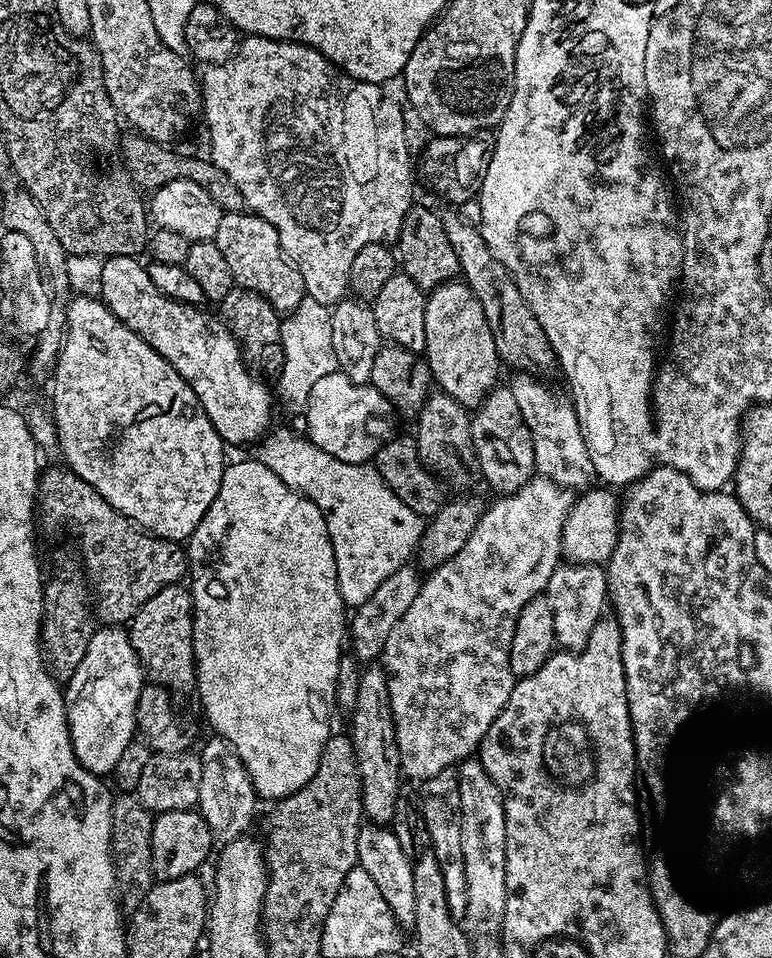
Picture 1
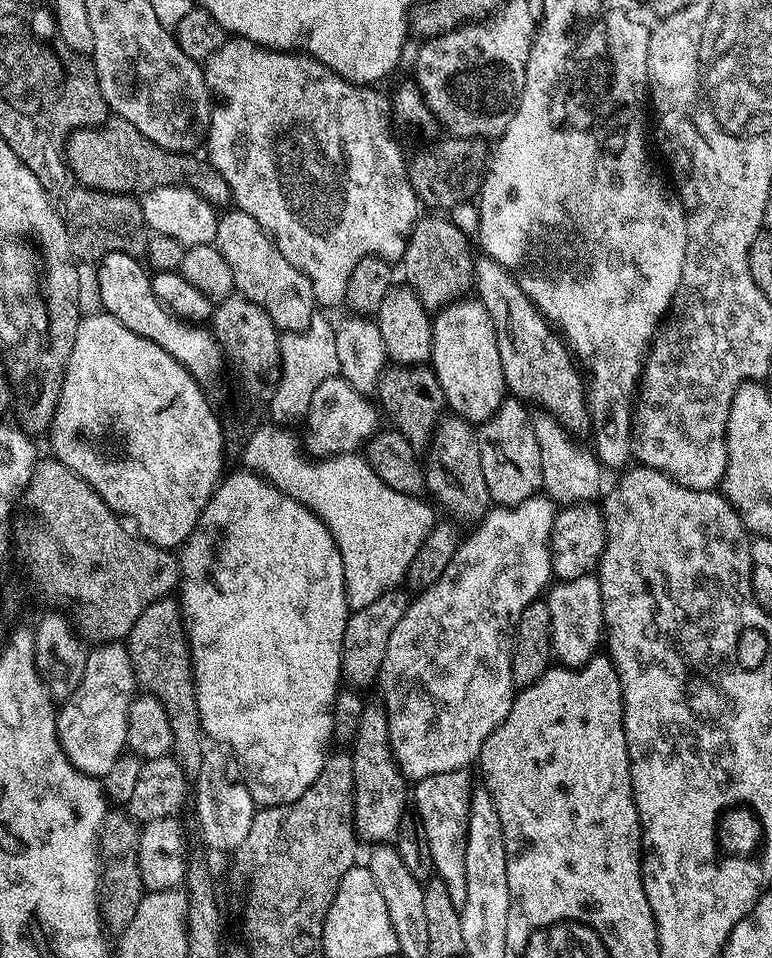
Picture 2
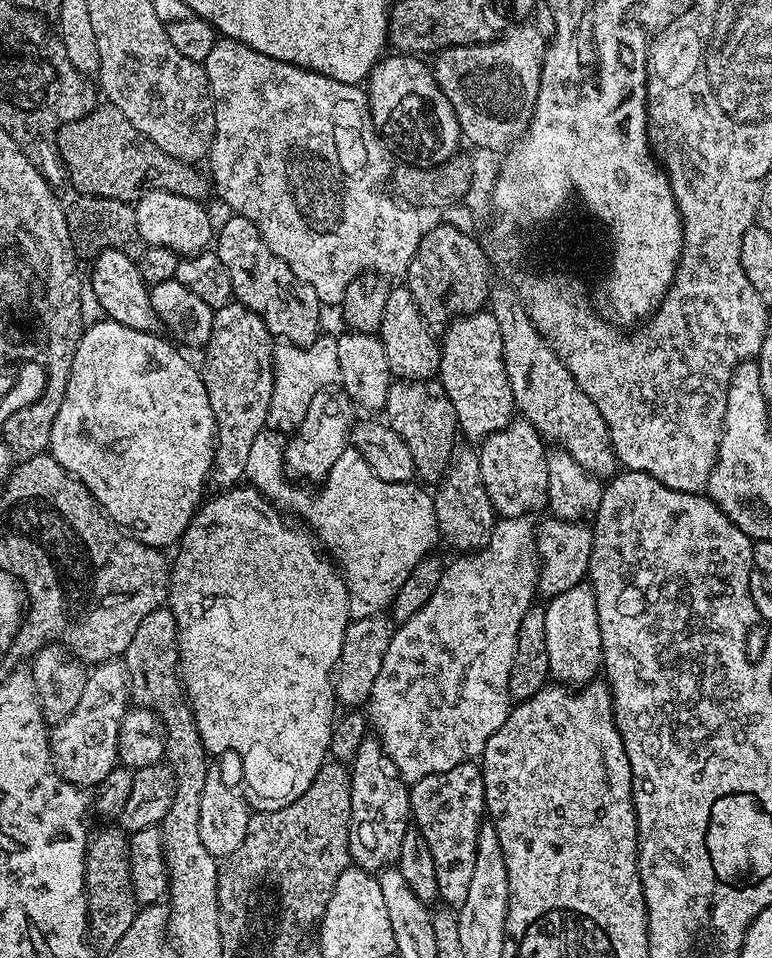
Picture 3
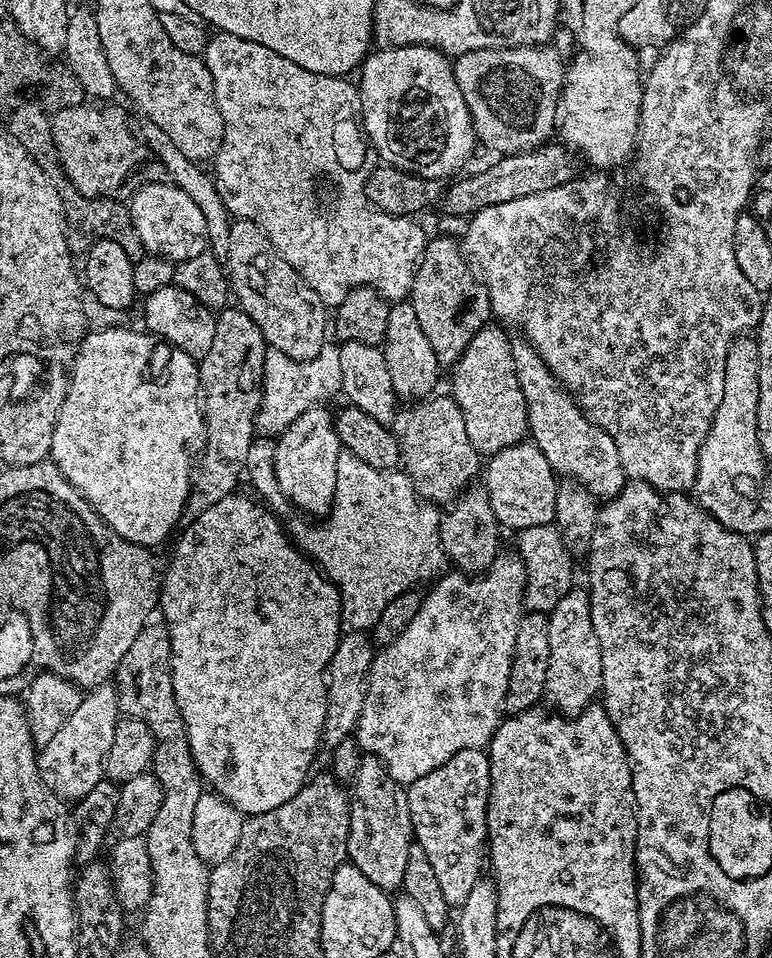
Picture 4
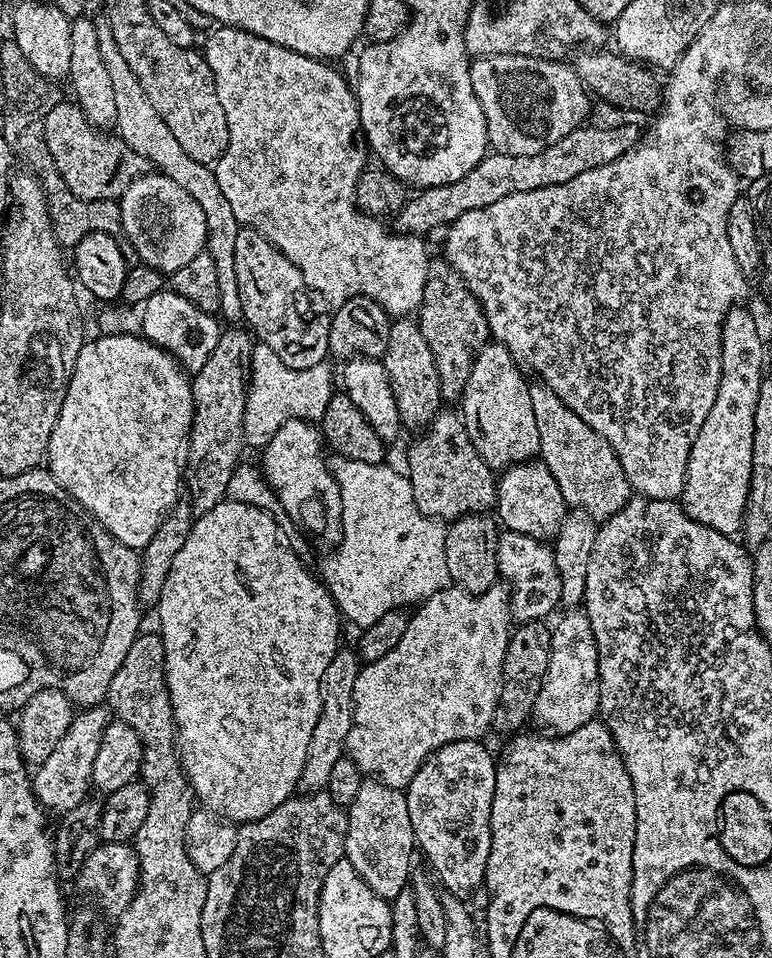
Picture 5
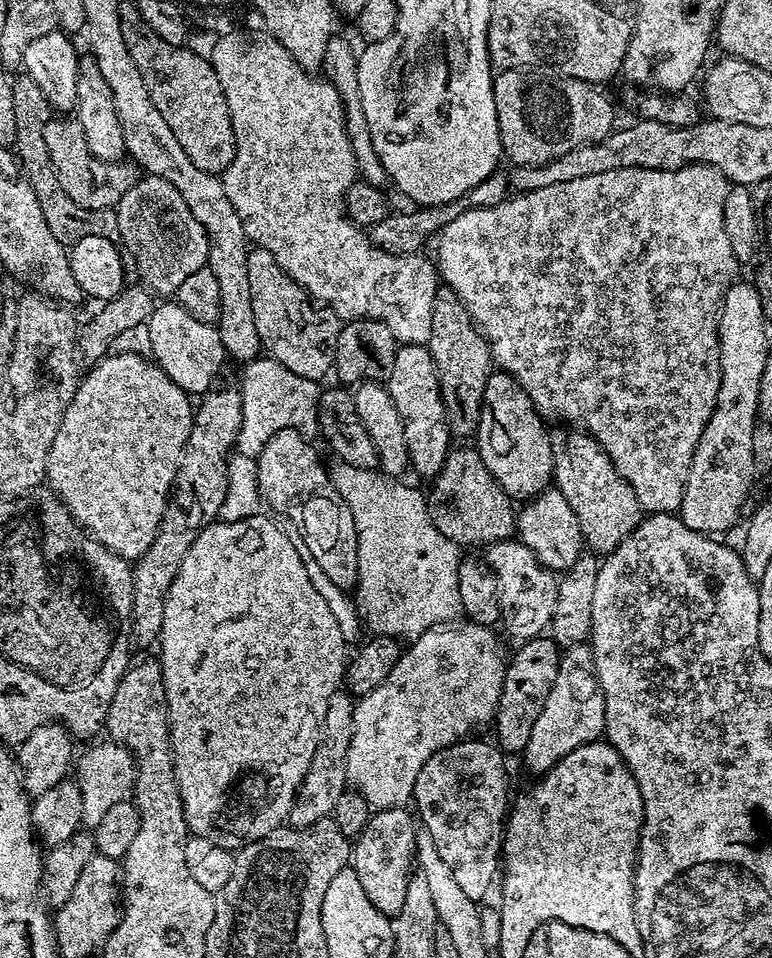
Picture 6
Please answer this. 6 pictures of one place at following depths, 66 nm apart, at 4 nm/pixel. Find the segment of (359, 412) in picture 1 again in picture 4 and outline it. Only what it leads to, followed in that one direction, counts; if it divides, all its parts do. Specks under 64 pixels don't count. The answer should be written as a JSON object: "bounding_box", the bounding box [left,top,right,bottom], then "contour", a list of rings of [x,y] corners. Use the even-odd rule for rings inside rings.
{"bounding_box":[272,406,342,518],"contour":[[[317,406],[306,410],[306,414],[291,422],[289,428],[274,440],[276,449],[272,465],[278,486],[282,486],[282,494],[293,509],[301,508],[312,518],[327,517],[332,511],[332,495],[338,478],[338,454],[342,451],[333,413],[326,409]]]}

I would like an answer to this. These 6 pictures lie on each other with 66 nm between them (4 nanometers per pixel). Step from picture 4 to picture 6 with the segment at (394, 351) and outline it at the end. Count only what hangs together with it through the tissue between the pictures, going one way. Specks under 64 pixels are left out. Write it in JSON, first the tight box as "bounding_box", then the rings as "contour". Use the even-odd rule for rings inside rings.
{"bounding_box":[386,344,450,478],"contour":[[[400,344],[397,347],[390,370],[386,374],[386,387],[394,402],[394,410],[398,410],[400,415],[411,471],[414,470],[425,478],[431,477],[449,451],[450,421],[444,410],[436,367],[425,345]]]}

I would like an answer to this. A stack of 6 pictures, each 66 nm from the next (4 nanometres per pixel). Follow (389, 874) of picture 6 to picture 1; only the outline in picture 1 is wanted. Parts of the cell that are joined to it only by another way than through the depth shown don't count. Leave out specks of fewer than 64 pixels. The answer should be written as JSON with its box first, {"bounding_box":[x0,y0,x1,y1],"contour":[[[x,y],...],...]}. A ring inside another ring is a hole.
{"bounding_box":[350,666,402,826],"contour":[[[368,666],[361,671],[358,700],[350,711],[352,717],[352,745],[362,782],[362,806],[364,816],[373,824],[388,826],[392,823],[395,803],[402,791],[402,769],[398,754],[398,738],[394,730],[394,718],[390,710],[388,673],[380,666]]]}

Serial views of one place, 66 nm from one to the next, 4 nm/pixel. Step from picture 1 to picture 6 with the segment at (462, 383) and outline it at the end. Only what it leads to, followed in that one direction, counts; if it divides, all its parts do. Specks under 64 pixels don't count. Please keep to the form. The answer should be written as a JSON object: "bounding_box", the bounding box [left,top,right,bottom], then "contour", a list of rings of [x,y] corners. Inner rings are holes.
{"bounding_box":[474,370,552,498],"contour":[[[496,370],[484,379],[475,420],[474,447],[480,453],[486,470],[490,470],[509,497],[530,498],[549,485],[552,480],[552,438],[549,429],[544,429],[545,421],[530,402],[526,390],[518,386],[510,373]]]}

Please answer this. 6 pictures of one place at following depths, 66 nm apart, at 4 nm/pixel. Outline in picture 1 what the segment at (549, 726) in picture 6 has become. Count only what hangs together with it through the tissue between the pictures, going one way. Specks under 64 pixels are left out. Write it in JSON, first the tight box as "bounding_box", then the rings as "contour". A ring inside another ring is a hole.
{"bounding_box":[546,563,608,652],"contour":[[[561,563],[554,570],[554,574],[550,574],[546,595],[554,610],[557,645],[570,652],[579,652],[586,646],[586,642],[590,642],[590,630],[594,630],[594,626],[605,615],[608,595],[607,571],[598,564]]]}

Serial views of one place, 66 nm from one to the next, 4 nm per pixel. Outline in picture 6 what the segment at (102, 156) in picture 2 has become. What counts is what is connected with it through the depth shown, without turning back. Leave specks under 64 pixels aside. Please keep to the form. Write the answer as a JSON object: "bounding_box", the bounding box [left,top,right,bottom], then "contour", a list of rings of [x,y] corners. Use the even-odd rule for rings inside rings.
{"bounding_box":[42,115,130,210],"contour":[[[53,115],[42,130],[42,138],[46,138],[46,150],[50,153],[54,174],[58,174],[58,183],[62,185],[62,190],[66,190],[66,194],[70,194],[70,198],[74,198],[74,202],[78,202],[78,206],[89,210],[111,209],[128,188],[130,177],[124,162],[103,160],[92,154],[90,146],[86,146],[86,134],[82,134],[82,126],[71,115]]]}

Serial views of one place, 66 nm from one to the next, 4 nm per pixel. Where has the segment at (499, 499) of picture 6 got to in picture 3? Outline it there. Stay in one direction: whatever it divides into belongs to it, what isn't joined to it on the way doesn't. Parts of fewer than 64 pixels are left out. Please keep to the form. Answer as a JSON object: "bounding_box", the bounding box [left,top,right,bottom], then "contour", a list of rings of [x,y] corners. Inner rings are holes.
{"bounding_box":[382,379,458,481],"contour":[[[393,379],[382,412],[387,424],[399,434],[402,442],[406,442],[406,446],[410,446],[410,458],[414,458],[416,476],[419,479],[439,481],[454,455],[452,443],[458,437],[454,406],[448,401],[446,390],[439,379]]]}

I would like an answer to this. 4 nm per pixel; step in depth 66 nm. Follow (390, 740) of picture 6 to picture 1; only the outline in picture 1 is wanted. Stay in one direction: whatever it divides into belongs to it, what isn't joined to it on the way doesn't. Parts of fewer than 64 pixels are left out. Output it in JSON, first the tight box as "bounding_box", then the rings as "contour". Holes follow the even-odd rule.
{"bounding_box":[382,474,574,782],"contour":[[[537,474],[517,492],[501,495],[497,500],[500,501],[493,508],[492,505],[485,507],[478,526],[474,526],[474,534],[470,534],[470,538],[466,538],[466,546],[462,546],[462,550],[458,550],[458,554],[454,554],[454,558],[450,558],[450,562],[446,562],[441,568],[431,569],[429,576],[432,577],[429,580],[427,577],[421,583],[418,598],[414,598],[410,610],[406,610],[406,614],[402,614],[402,618],[398,618],[394,630],[390,630],[390,638],[386,638],[382,667],[388,673],[390,710],[392,711],[394,730],[398,738],[400,767],[403,775],[407,779],[409,776],[410,779],[416,780],[415,782],[423,782],[434,778],[434,774],[455,769],[461,760],[469,759],[479,749],[486,730],[490,730],[494,718],[498,718],[498,714],[502,714],[502,710],[506,706],[506,702],[517,682],[517,677],[513,676],[510,670],[510,642],[514,638],[514,626],[518,622],[518,614],[522,610],[522,606],[526,606],[526,602],[530,602],[535,596],[541,595],[547,589],[550,574],[554,574],[554,570],[562,560],[560,554],[562,530],[568,512],[572,509],[574,503],[573,493],[569,489],[558,486],[544,476]]]}

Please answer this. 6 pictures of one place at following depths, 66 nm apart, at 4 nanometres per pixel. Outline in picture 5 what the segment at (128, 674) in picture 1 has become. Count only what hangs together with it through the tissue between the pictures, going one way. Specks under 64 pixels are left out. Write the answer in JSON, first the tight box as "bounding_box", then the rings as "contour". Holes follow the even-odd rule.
{"bounding_box":[32,706,110,814],"contour":[[[104,706],[85,708],[73,715],[66,734],[62,734],[62,742],[54,746],[54,754],[50,754],[50,758],[37,767],[32,776],[32,789],[36,791],[41,808],[63,814],[74,810],[78,802],[89,799],[94,758],[98,758],[98,750],[109,722],[110,712]]]}

